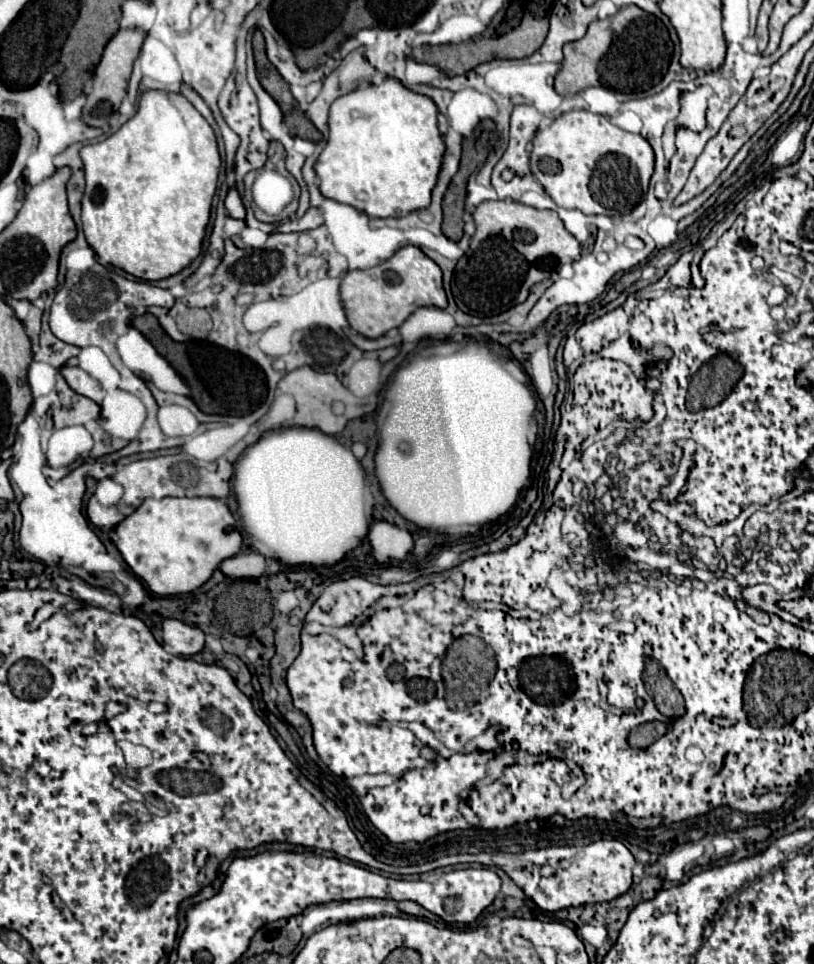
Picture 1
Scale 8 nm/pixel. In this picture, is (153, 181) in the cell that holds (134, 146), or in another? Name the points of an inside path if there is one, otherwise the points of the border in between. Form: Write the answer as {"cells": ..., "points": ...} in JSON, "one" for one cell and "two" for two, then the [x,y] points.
{"cells":"one","points":[[148,163]]}

